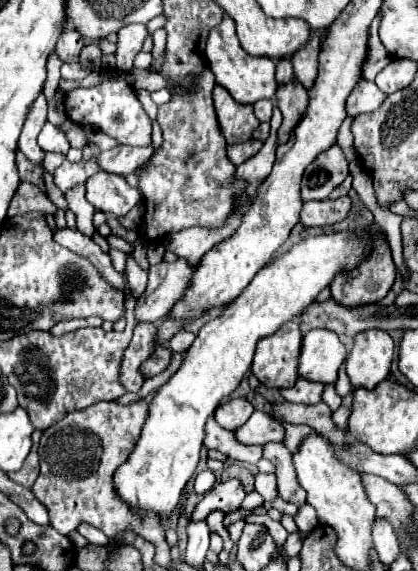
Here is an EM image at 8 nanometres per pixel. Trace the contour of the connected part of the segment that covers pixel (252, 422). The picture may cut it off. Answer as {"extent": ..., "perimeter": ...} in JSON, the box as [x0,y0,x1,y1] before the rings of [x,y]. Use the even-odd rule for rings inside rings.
{"extent":[235,410,285,446],"perimeter":[[[255,410],[251,418],[245,422],[245,426],[235,430],[235,438],[241,444],[261,444],[263,446],[267,442],[283,442],[283,436],[285,436],[283,426],[261,410]]]}

